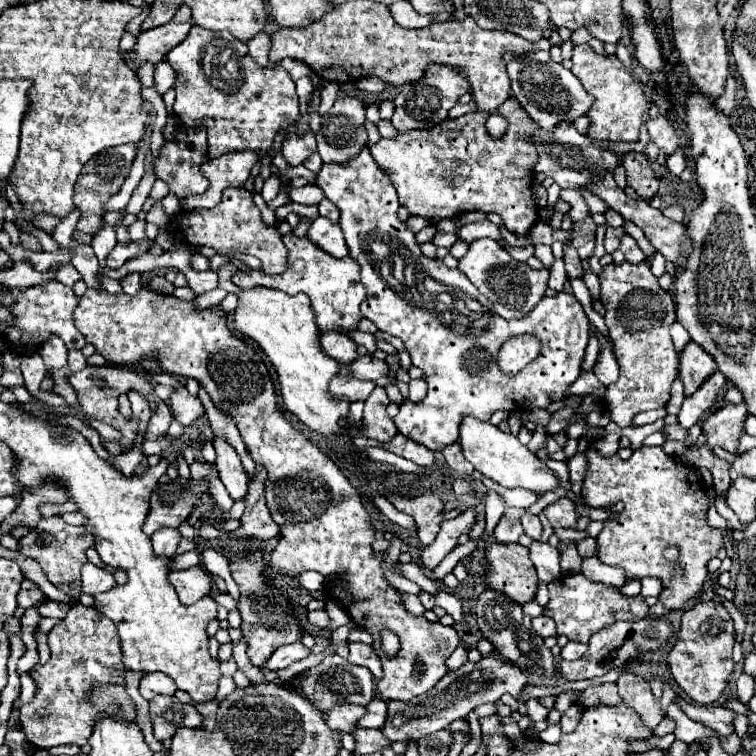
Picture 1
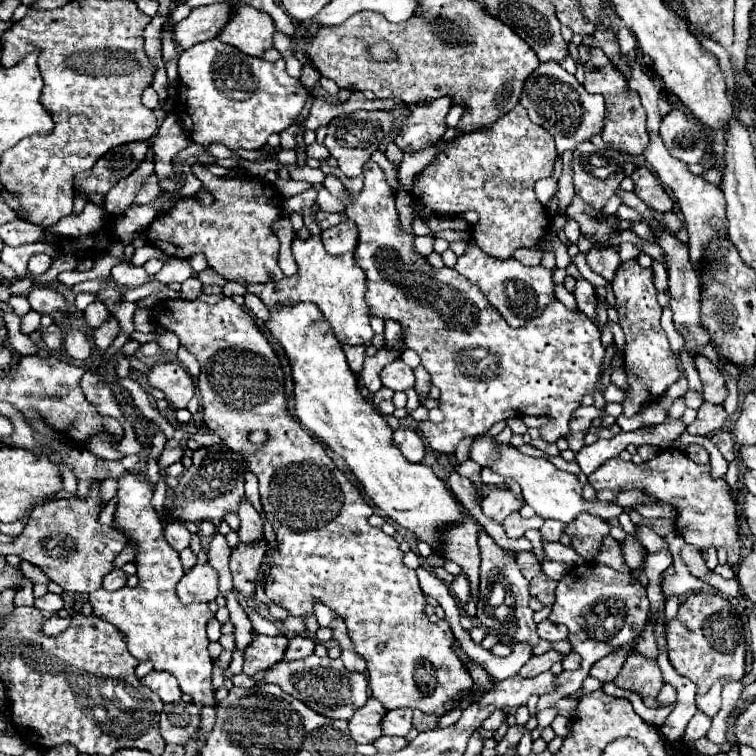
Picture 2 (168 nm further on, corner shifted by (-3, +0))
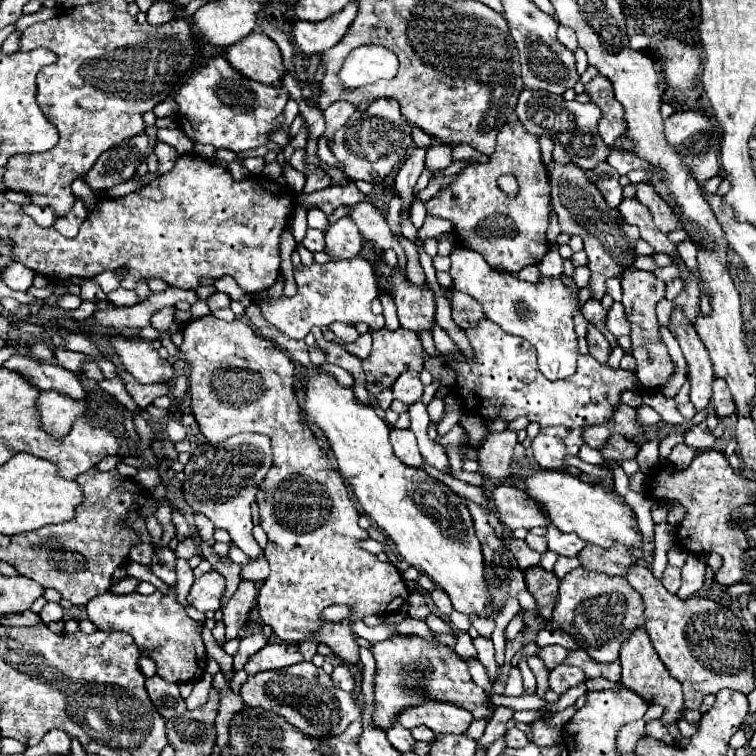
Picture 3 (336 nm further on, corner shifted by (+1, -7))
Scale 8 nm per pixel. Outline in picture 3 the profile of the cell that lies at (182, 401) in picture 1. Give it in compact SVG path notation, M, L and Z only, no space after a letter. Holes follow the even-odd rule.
M121 336L109 338L115 354L123 362L125 370L141 384L153 384L173 378L171 362L163 360L149 340L129 340Z

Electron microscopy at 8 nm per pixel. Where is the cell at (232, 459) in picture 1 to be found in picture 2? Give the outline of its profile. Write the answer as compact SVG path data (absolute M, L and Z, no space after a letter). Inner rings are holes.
M247 497L241 499L237 515L241 519L241 527L239 527L241 541L253 541L255 537L263 537L263 523L259 519L259 513L255 511L255 507L251 505Z

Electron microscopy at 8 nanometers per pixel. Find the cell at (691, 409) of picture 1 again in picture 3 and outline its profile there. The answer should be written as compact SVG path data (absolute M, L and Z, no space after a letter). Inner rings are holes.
M699 422L699 424L695 424L693 428L689 428L689 430L685 432L685 440L683 440L683 442L685 442L687 446L695 448L697 452L703 452L703 450L711 450L711 448L713 448L715 438L713 438L713 434L709 432L707 424L705 424L705 422Z

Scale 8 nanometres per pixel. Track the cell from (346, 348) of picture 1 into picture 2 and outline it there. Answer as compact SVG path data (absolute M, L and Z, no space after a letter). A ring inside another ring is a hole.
M343 345L343 351L347 355L349 369L353 373L359 373L361 365L363 365L363 359L365 359L365 347L363 345Z

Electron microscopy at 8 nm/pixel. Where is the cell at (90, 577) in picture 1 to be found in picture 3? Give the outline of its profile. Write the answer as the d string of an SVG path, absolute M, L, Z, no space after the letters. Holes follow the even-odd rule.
M127 576L127 578L119 580L115 586L111 586L111 592L113 592L113 594L129 594L129 592L135 592L137 584L139 584L139 580L137 580L137 578Z

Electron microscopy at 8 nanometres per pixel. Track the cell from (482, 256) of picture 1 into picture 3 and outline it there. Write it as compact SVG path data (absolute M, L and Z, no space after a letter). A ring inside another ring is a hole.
M463 246L453 248L449 272L453 276L453 288L471 294L483 306L483 312L489 320L499 324L505 332L517 334L517 336L529 340L535 346L537 358L539 358L539 370L543 372L545 378L561 380L561 378L569 378L571 374L575 374L579 352L577 352L577 334L575 334L575 328L573 328L573 312L579 310L581 306L577 302L577 292L571 292L561 282L561 278L541 278L539 284L529 284L529 282L523 282L523 280L519 280L511 274L493 272L491 266L483 260L481 254L473 252L469 248L463 248Z

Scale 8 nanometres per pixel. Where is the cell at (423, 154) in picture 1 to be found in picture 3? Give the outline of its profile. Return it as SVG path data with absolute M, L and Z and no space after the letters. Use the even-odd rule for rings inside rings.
M507 122L501 132L497 134L497 150L489 158L487 164L471 164L467 166L461 174L457 174L457 180L443 192L439 192L435 198L425 202L425 208L429 214L445 218L453 222L455 234L459 242L469 248L479 252L489 266L503 266L507 272L519 272L525 266L539 264L541 258L547 254L549 244L547 244L547 226L549 226L549 180L545 178L545 166L541 162L541 150L537 136L525 132L521 122ZM501 174L511 174L519 182L519 194L515 198L507 198L499 186L497 178Z

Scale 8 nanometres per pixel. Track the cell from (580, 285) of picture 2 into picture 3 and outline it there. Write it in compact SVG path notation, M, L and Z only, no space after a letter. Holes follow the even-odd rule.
M589 324L587 342L589 342L589 354L591 354L599 364L607 364L609 354L611 354L611 346L609 346L607 338L605 338L593 324Z

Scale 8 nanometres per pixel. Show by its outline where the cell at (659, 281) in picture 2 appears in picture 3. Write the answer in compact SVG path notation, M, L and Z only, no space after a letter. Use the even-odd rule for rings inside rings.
M661 300L661 304L657 304L657 316L659 316L659 324L661 326L669 326L669 318L671 318L671 302L669 300Z

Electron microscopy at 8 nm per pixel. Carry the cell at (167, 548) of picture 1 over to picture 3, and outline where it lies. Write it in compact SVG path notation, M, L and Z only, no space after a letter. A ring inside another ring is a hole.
M191 538L181 540L179 546L177 546L177 552L175 552L175 556L177 556L177 558L183 558L183 560L189 560L189 558L193 558L193 556L197 556L197 554L199 554L199 548L195 546L195 542L193 542Z

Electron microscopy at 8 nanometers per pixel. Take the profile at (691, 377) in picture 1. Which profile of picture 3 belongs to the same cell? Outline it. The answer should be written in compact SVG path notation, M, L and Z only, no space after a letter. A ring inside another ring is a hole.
M715 378L713 382L713 400L711 400L711 406L715 408L717 416L731 416L737 412L735 408L735 402L733 402L733 396L725 384L725 380L721 378Z

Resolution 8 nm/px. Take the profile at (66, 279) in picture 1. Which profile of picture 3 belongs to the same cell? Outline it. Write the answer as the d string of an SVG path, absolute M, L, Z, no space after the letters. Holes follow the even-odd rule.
M217 292L211 298L207 298L207 304L211 310L219 310L219 308L227 308L231 304L231 298L225 292Z

